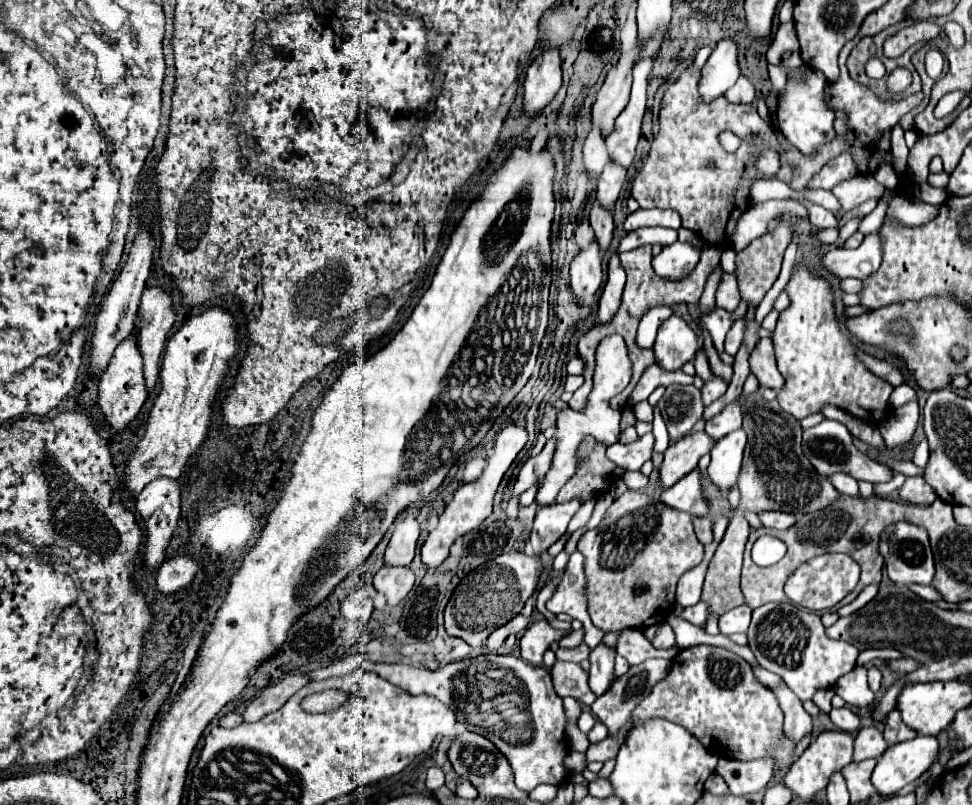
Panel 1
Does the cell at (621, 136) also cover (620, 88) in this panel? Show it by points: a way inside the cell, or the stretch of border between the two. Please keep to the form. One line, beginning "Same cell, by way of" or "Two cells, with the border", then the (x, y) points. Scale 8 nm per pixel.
Two cells, with the border (605, 138), (614, 130), (618, 115), (622, 113), (629, 101), (632, 80), (631, 66), (634, 66), (635, 60), (641, 55)

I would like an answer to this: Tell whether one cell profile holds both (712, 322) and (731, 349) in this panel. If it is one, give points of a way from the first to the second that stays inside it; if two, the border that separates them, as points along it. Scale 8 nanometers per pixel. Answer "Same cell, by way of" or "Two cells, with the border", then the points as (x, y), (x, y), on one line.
Two cells, with the border (724, 352), (724, 341), (726, 335), (728, 334), (728, 331), (732, 328), (732, 325), (738, 319), (741, 319), (743, 316), (745, 316)

